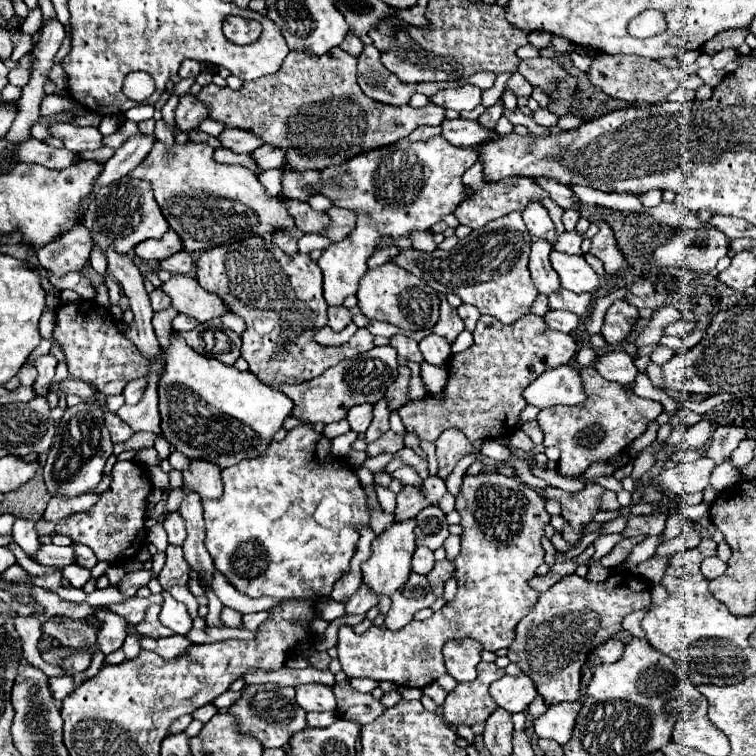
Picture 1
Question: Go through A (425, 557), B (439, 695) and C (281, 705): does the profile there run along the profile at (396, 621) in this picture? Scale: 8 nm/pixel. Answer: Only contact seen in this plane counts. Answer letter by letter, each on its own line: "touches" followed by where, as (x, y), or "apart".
A: touches (419, 573)
B: apart
C: apart

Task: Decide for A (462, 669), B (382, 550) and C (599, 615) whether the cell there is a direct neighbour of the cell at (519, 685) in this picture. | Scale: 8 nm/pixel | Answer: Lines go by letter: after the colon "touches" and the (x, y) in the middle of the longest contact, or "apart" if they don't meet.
A: apart
B: apart
C: touches (532, 681)

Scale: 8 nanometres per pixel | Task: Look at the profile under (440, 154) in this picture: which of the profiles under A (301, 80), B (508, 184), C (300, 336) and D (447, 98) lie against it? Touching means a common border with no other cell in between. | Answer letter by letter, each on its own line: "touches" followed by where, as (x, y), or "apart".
A: touches (364, 153)
B: touches (465, 171)
C: touches (322, 284)
D: apart

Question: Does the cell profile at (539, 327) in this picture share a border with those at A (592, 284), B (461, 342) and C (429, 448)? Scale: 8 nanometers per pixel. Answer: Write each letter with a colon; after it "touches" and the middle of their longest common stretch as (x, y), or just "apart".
A: apart
B: touches (469, 346)
C: touches (428, 441)

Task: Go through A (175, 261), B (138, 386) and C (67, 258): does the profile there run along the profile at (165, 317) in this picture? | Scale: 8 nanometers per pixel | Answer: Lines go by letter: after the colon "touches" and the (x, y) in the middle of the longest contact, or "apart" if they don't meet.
A: apart
B: apart
C: apart

